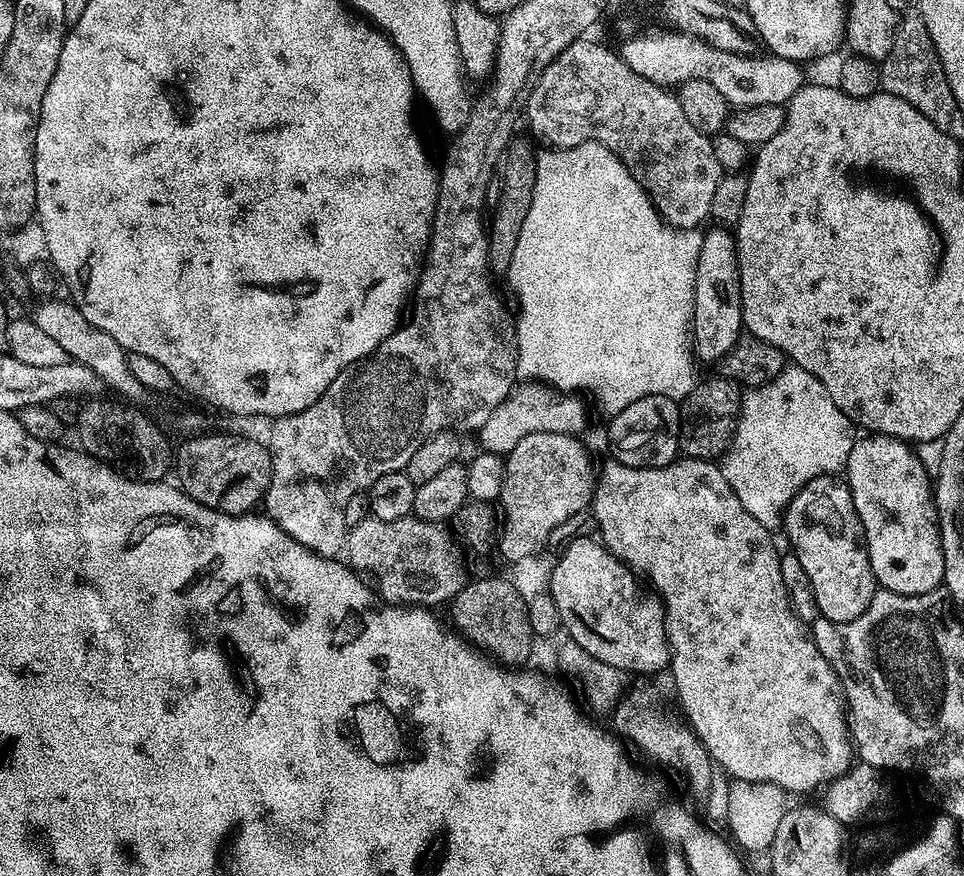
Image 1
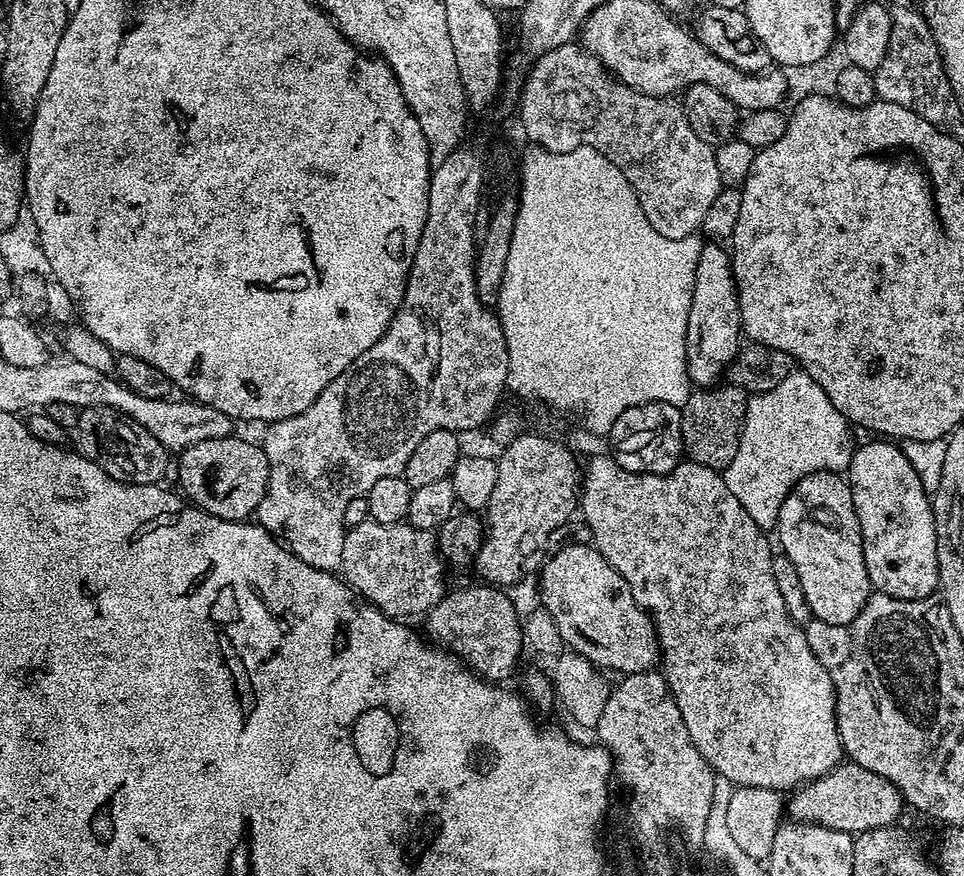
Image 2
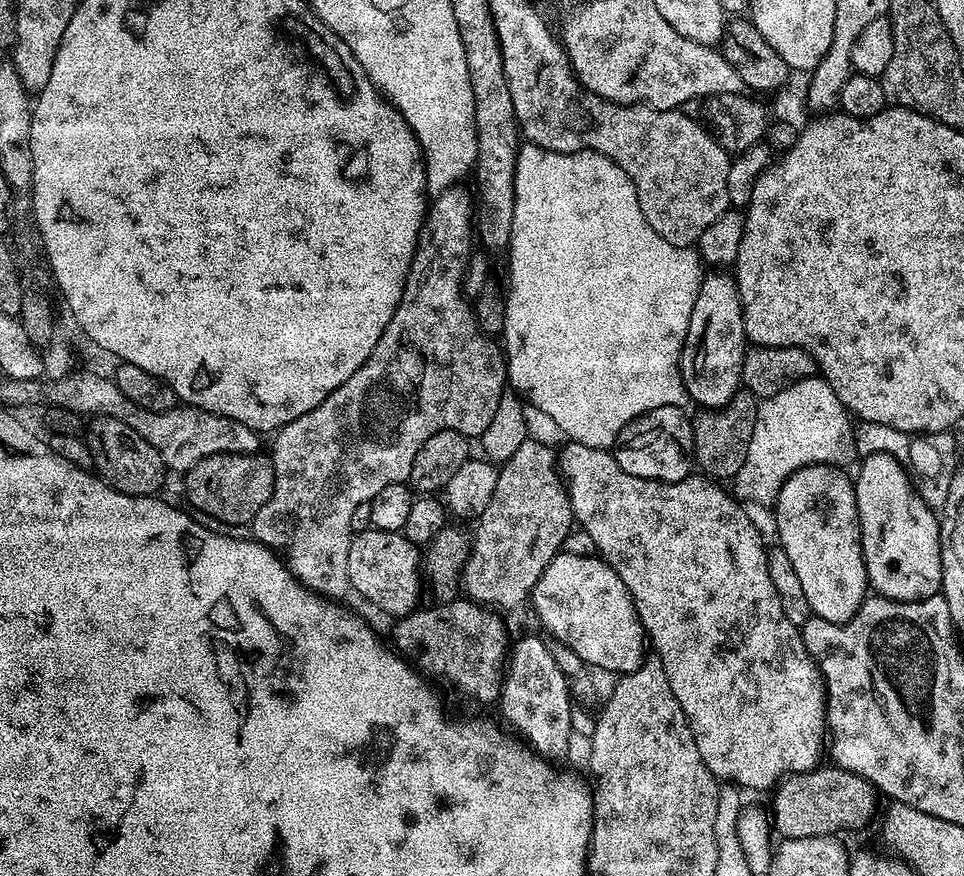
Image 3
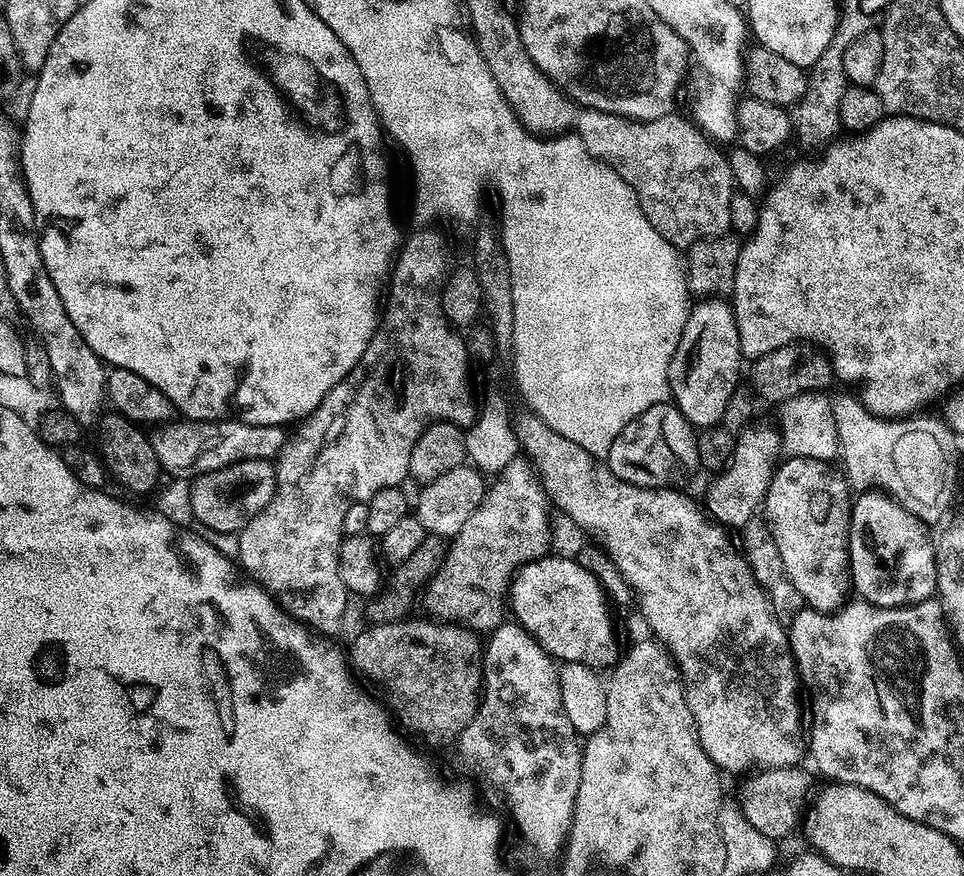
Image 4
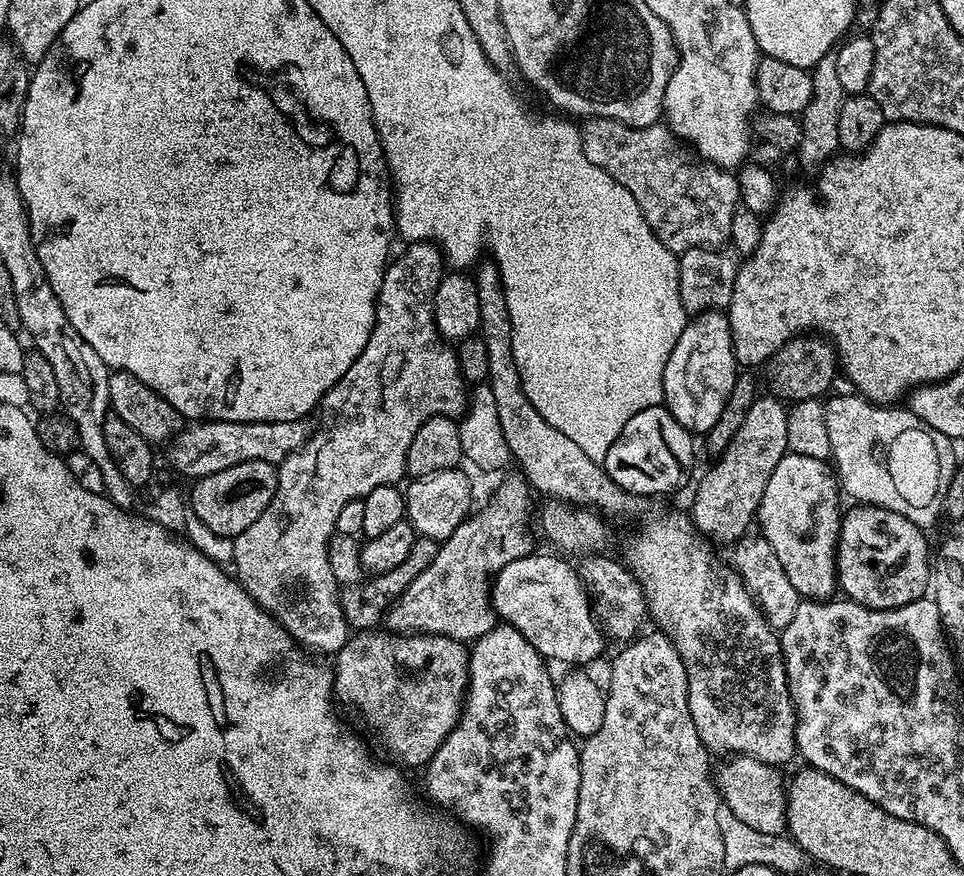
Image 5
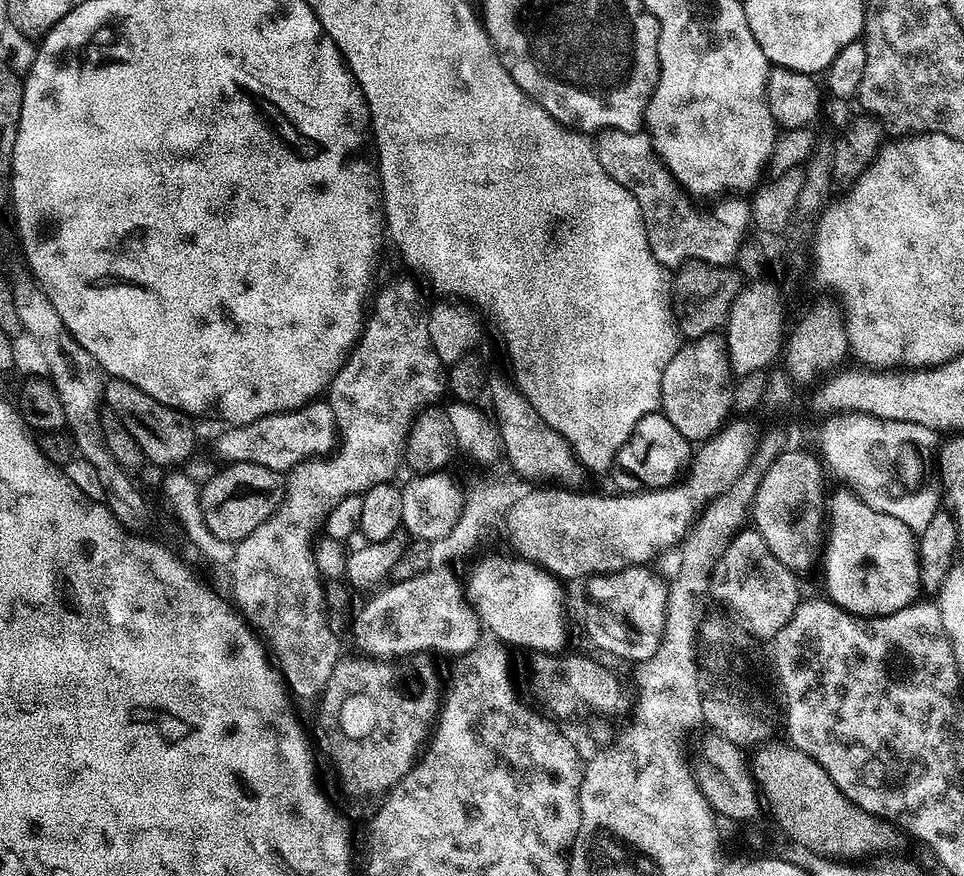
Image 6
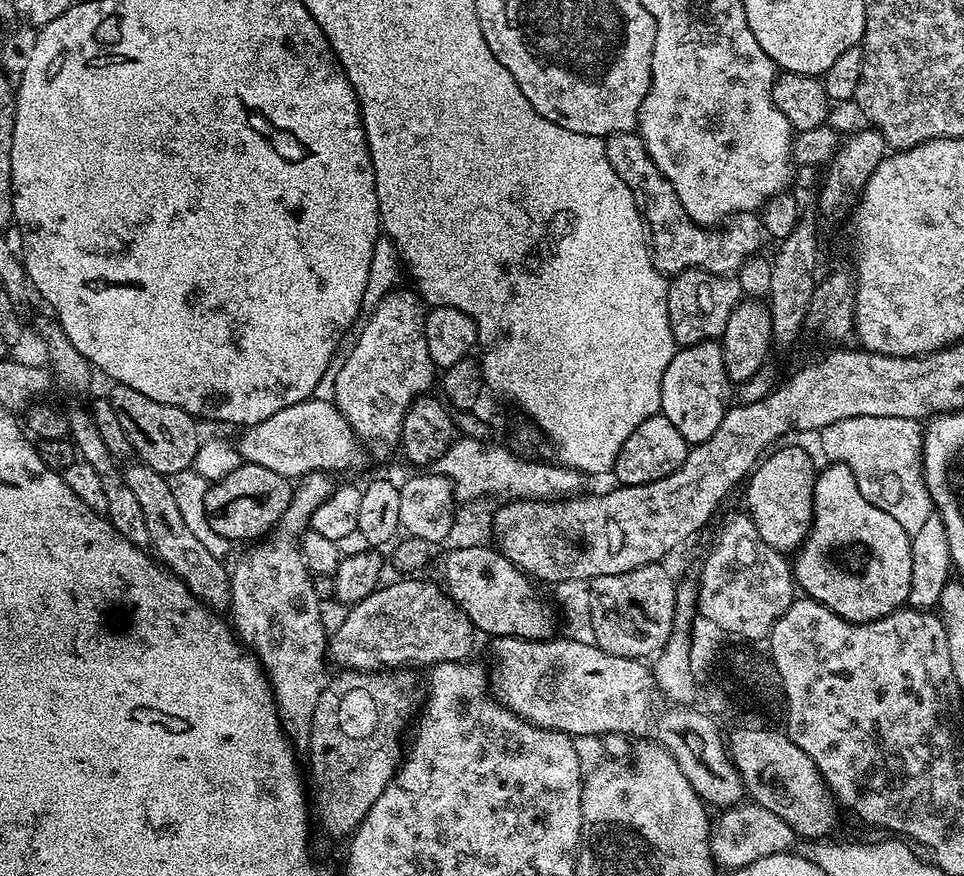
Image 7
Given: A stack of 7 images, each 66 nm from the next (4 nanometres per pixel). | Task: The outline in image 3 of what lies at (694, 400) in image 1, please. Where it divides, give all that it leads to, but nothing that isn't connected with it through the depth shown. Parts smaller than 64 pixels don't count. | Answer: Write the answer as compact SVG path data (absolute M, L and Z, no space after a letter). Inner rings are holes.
M747 390L734 393L724 406L715 410L704 410L692 425L692 451L694 464L705 477L716 482L731 481L744 461L744 450L756 421L757 397Z

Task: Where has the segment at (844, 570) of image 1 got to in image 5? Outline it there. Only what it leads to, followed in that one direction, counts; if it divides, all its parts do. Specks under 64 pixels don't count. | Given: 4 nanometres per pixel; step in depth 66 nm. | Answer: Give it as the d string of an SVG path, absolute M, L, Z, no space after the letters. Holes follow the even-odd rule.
M789 451L774 466L756 512L758 532L774 546L786 578L804 600L827 601L837 591L836 547L840 545L842 489L828 460Z

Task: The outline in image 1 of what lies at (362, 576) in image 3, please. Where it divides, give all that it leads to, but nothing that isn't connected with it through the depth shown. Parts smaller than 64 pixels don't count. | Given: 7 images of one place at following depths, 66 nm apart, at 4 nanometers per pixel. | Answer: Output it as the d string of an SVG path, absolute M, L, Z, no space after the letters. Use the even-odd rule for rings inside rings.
M413 515L394 522L369 518L349 528L343 551L346 556L348 552L347 563L355 571L374 581L381 600L405 606L447 605L469 583L470 576L464 569L457 537L446 529L444 524L426 522Z

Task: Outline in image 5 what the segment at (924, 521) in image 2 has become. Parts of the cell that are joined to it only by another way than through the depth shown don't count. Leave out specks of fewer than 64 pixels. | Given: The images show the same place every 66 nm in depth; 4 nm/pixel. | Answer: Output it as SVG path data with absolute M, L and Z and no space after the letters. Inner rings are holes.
M852 507L856 508L843 513L840 545L836 547L839 591L868 608L901 608L921 599L930 588L930 552L928 556L925 529L885 508Z

